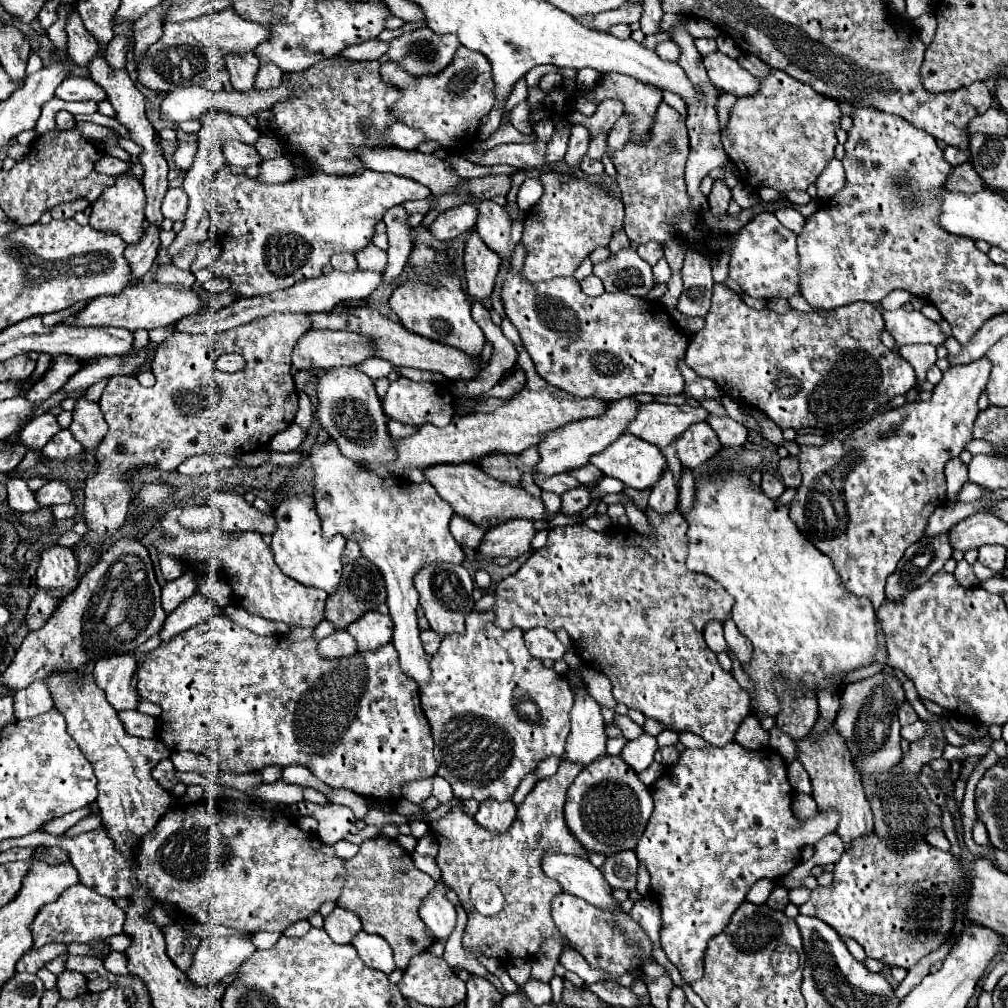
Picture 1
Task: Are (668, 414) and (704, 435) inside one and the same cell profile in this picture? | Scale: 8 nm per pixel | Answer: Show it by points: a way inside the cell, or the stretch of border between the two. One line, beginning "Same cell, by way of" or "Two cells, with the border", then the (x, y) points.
Two cells, with the border (684, 468), (674, 450), (674, 440), (682, 432), (685, 432), (687, 427), (693, 426), (693, 423), (706, 421)

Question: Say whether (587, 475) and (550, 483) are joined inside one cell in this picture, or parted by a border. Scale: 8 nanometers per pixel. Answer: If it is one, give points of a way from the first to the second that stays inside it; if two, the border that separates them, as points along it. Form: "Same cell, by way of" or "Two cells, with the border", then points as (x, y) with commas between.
Two cells, with the border (570, 472), (571, 475), (574, 475), (577, 478), (577, 481), (579, 481), (581, 485)

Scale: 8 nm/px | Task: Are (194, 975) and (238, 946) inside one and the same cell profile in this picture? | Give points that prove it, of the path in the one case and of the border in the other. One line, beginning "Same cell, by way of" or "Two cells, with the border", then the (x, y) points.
Same cell, by way of (213, 962)

